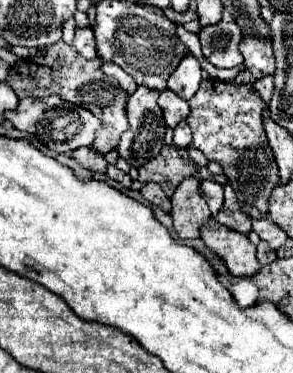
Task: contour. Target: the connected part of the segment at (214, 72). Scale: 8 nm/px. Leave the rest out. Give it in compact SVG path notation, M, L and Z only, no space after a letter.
M200 58L198 62L200 62L202 70L206 70L206 72L210 74L210 78L218 78L218 80L234 80L240 72L244 72L244 70L246 70L246 66L244 66L244 64L240 64L240 66L232 68L232 70L220 70L220 68L214 68L214 66L206 64L206 60L204 60L204 58Z

